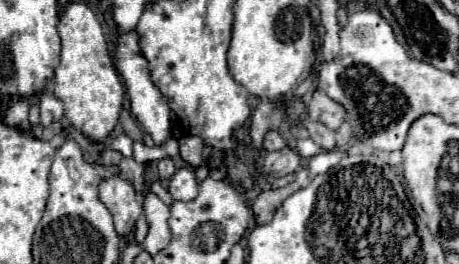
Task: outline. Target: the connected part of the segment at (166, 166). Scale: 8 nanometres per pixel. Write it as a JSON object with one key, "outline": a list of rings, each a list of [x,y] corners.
{"outline":[[[169,157],[161,159],[157,167],[159,167],[159,179],[161,179],[161,181],[165,181],[165,179],[171,179],[171,177],[175,175],[175,165],[173,165],[173,161],[171,161]]]}

